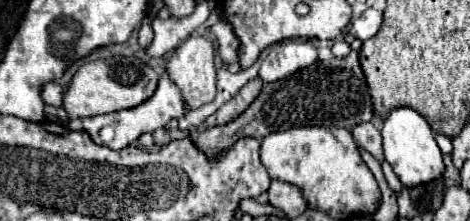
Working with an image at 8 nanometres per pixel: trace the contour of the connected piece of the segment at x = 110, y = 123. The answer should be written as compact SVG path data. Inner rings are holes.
M164 71L162 79L160 79L160 83L158 83L156 93L154 93L146 103L142 103L142 105L138 105L138 107L134 107L134 109L122 109L122 111L114 111L114 113L108 113L108 115L86 117L86 119L72 119L68 127L70 127L72 131L86 131L86 133L92 137L92 141L98 143L98 145L106 145L106 147L110 147L110 149L122 149L122 147L128 147L132 141L136 141L142 133L148 133L148 131L152 133L152 131L156 131L156 129L162 129L164 125L168 125L168 121L172 121L172 119L182 119L188 111L190 111L190 109L186 107L186 103L182 103L182 93L178 91L178 87L174 87L174 83L170 83L170 77L168 77L166 71Z

